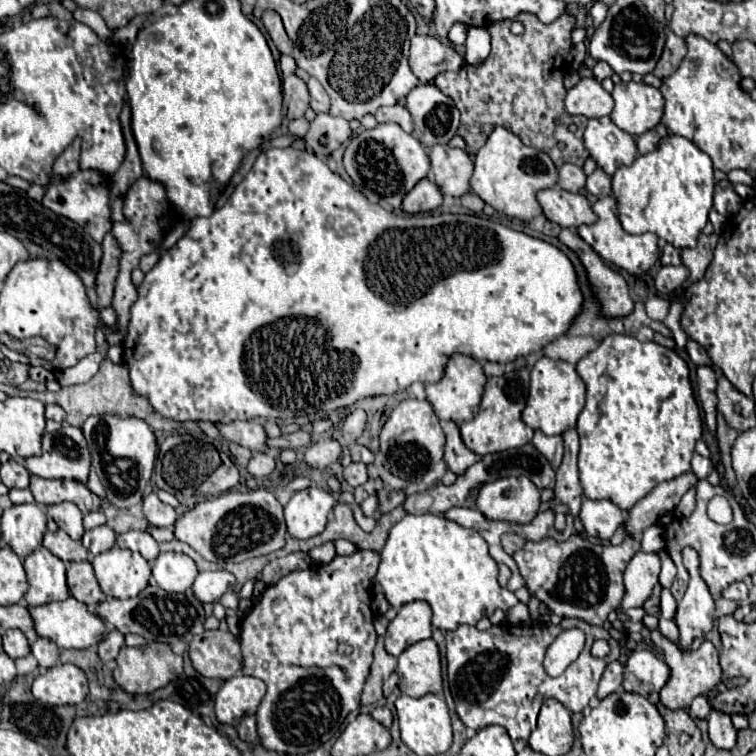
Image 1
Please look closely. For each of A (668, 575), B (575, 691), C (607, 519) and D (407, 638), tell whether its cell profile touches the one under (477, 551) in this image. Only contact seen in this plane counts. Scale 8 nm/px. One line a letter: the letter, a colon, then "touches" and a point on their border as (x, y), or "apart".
A: apart
B: touches (459, 626)
C: apart
D: touches (421, 600)

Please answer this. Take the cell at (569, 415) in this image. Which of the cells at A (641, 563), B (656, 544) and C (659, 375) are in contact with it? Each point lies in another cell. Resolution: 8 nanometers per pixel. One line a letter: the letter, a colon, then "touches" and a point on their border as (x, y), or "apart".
A: apart
B: apart
C: touches (585, 394)

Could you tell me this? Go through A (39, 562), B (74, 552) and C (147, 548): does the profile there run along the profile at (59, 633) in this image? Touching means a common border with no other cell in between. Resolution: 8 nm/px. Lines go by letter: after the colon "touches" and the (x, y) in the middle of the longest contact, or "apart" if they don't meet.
A: touches (49, 602)
B: apart
C: apart

